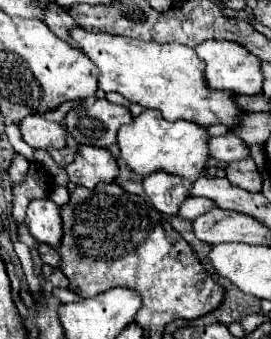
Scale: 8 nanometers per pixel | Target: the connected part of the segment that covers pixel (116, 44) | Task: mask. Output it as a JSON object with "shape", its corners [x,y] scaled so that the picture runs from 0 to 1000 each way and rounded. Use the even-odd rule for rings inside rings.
{"shape":[[[273,83],[266,112],[303,142],[347,195],[369,206],[362,254],[384,271],[435,271],[494,307],[583,324],[613,354],[701,354],[738,372],[827,366],[871,383],[886,366],[893,319],[863,301],[856,271],[790,265],[760,248],[753,183],[716,142],[672,130],[576,130],[502,112],[347,100],[310,83]]]}

